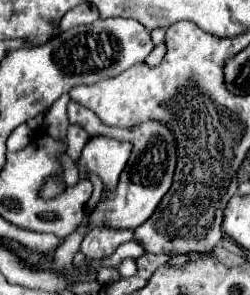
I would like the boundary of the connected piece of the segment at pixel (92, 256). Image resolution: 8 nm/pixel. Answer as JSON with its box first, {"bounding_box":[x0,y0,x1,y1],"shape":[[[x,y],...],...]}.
{"bounding_box":[81,228,133,262],"shape":[[[95,228],[89,232],[81,242],[81,252],[87,256],[87,260],[101,262],[109,258],[117,246],[123,242],[129,242],[133,238],[131,230],[109,230],[109,228]]]}

